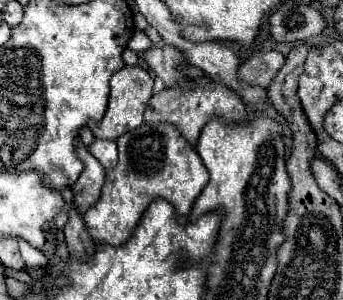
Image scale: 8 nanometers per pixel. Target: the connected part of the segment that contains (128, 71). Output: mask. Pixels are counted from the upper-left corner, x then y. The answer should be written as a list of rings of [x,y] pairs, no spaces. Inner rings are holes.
[[[125,65],[121,71],[117,71],[111,77],[111,95],[109,95],[109,107],[107,113],[99,123],[89,123],[89,129],[97,139],[117,139],[123,133],[139,127],[143,123],[143,111],[147,107],[147,101],[153,95],[153,77],[147,69],[135,65]]]

